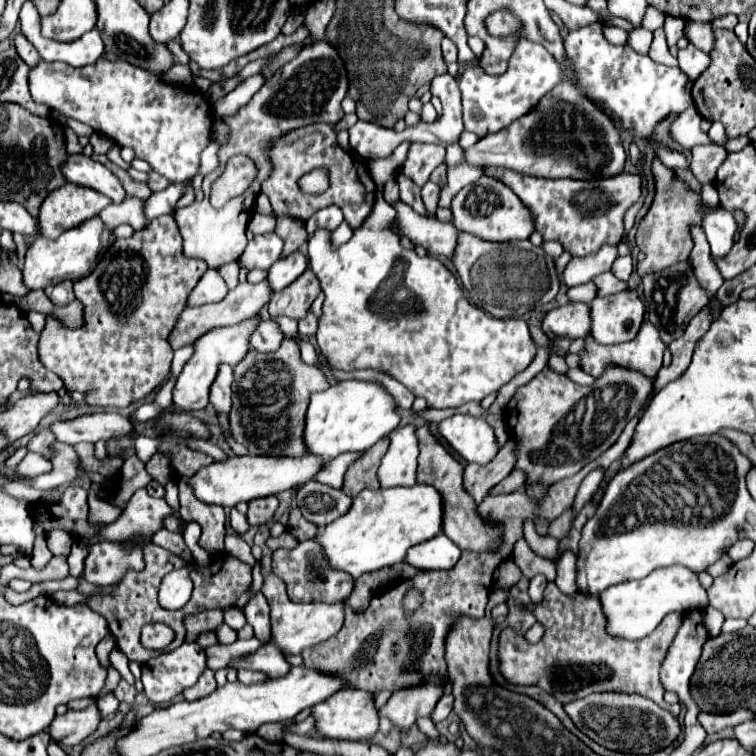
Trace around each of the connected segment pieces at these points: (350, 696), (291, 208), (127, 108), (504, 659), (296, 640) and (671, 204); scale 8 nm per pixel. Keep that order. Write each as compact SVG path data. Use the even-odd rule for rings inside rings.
M339 690L325 702L315 704L313 716L317 718L317 732L337 740L369 740L379 730L379 712L375 708L375 700L365 690Z
M321 124L319 132L313 126L305 126L289 132L269 150L275 164L273 174L263 182L261 192L271 200L273 212L277 216L289 216L295 220L309 220L317 210L325 206L339 206L343 210L345 222L355 230L369 218L375 204L375 182L367 176L367 166L361 160L353 160L347 152L337 146L337 134L333 126ZM323 168L329 174L329 188L323 194L303 194L299 188L299 178L311 170Z
M99 58L95 64L85 68L73 68L65 62L45 62L41 60L29 74L29 90L35 102L49 106L69 118L89 124L93 130L107 134L119 146L129 146L135 150L137 158L151 164L155 172L165 176L169 182L185 182L197 174L199 156L203 148L211 142L211 118L209 104L201 94L189 92L187 88L175 88L165 84L157 74L131 66L129 62L109 62Z
M553 582L547 584L543 602L533 606L533 614L537 622L545 626L545 634L537 644L527 642L525 636L513 628L503 628L499 634L499 672L509 684L539 686L553 694L561 704L593 692L641 694L679 716L681 704L667 704L663 700L665 690L659 680L659 668L677 636L683 614L667 614L653 634L637 642L627 642L625 638L613 638L607 632L607 618L599 596L593 598L593 594L585 596L581 592L565 596Z
M267 574L263 578L263 596L267 598L271 606L271 630L273 630L273 644L287 654L301 654L301 650L311 648L319 642L325 642L327 638L335 636L343 626L345 616L345 600L341 602L291 602L285 590L285 582L277 578L275 574Z
M653 160L651 174L653 174L653 182L655 182L655 198L653 198L647 214L641 218L637 234L635 234L635 244L645 254L645 260L641 260L637 264L639 276L651 274L653 266L673 266L673 264L685 260L685 254L689 254L693 248L691 226L695 226L695 222L701 222L705 216L701 196L695 194L689 188L689 184L683 182L671 168Z

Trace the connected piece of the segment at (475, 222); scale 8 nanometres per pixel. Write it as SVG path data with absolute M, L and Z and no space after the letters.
M481 176L473 184L467 184L453 196L451 212L453 212L453 224L457 226L457 230L477 234L479 238L485 238L489 242L525 240L535 230L533 218L529 210L523 206L523 202L503 182L485 178L485 176Z

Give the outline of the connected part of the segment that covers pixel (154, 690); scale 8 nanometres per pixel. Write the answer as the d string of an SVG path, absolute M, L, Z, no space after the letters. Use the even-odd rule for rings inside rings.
M185 642L181 644L177 650L173 652L163 652L157 658L151 658L149 662L143 664L143 688L145 688L145 696L155 702L169 702L175 696L179 696L185 688L193 686L197 682L197 678L207 670L207 654L205 650L197 644L197 642Z

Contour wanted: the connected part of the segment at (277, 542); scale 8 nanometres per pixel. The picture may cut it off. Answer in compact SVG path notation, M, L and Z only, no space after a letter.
M283 532L279 538L269 538L267 540L267 546L271 550L277 550L277 548L293 548L293 546L297 546L297 540L295 540L295 536L291 532Z

